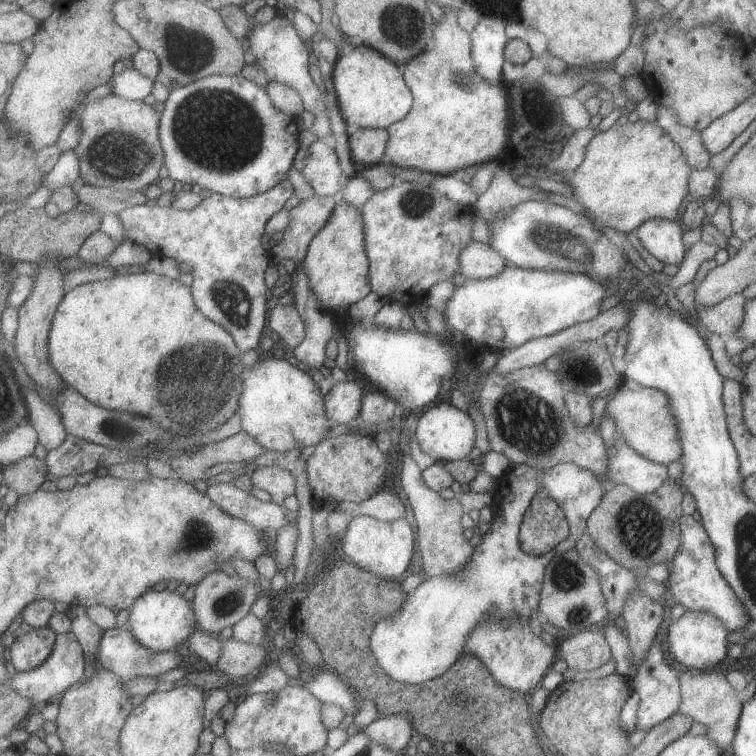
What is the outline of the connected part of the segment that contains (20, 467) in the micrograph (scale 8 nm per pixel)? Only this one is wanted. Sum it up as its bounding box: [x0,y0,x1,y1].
[5,456,52,496]

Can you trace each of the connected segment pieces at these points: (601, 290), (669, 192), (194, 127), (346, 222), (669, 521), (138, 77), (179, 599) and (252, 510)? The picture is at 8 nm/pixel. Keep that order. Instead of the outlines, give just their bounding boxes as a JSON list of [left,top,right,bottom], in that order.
[[445,263,610,351],[568,122,693,234],[161,75,300,199],[305,199,374,312],[587,483,685,572],[110,67,155,101],[130,589,198,652],[207,483,292,530]]

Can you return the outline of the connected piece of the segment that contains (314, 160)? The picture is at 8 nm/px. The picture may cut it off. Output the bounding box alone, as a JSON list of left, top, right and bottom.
[302,139,347,197]

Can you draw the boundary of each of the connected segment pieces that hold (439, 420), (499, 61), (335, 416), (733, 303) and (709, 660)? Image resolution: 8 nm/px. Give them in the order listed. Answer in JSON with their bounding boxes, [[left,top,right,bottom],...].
[[416,402,478,462],[473,16,511,85],[326,380,364,424],[696,293,746,338],[668,611,730,670]]

